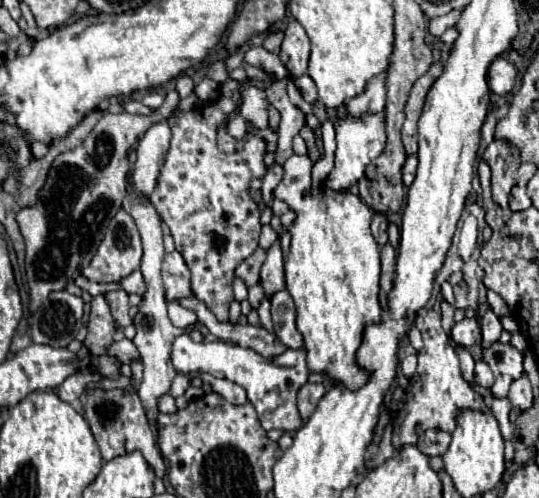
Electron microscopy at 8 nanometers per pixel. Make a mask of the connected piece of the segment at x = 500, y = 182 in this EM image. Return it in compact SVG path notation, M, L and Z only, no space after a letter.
M494 140L482 154L482 158L492 168L492 198L502 208L508 208L508 196L518 178L518 150L514 146L506 146L506 142Z

